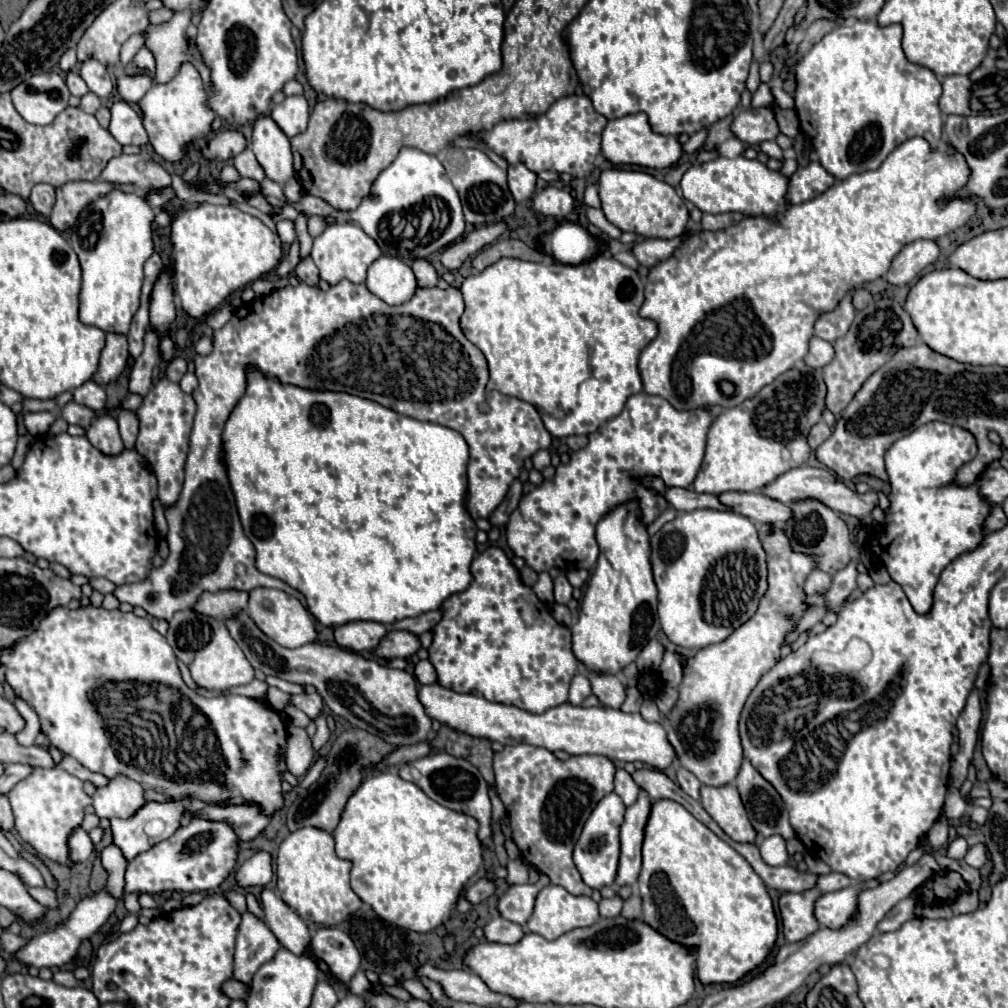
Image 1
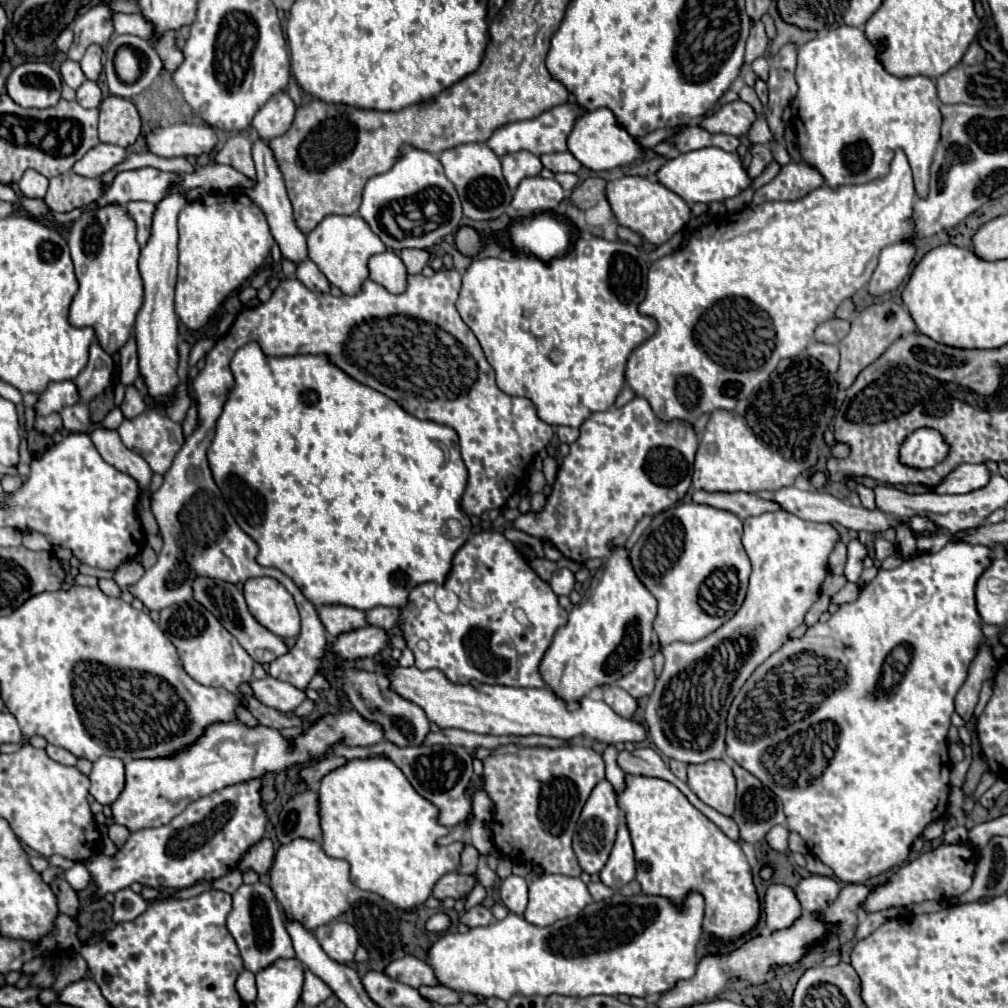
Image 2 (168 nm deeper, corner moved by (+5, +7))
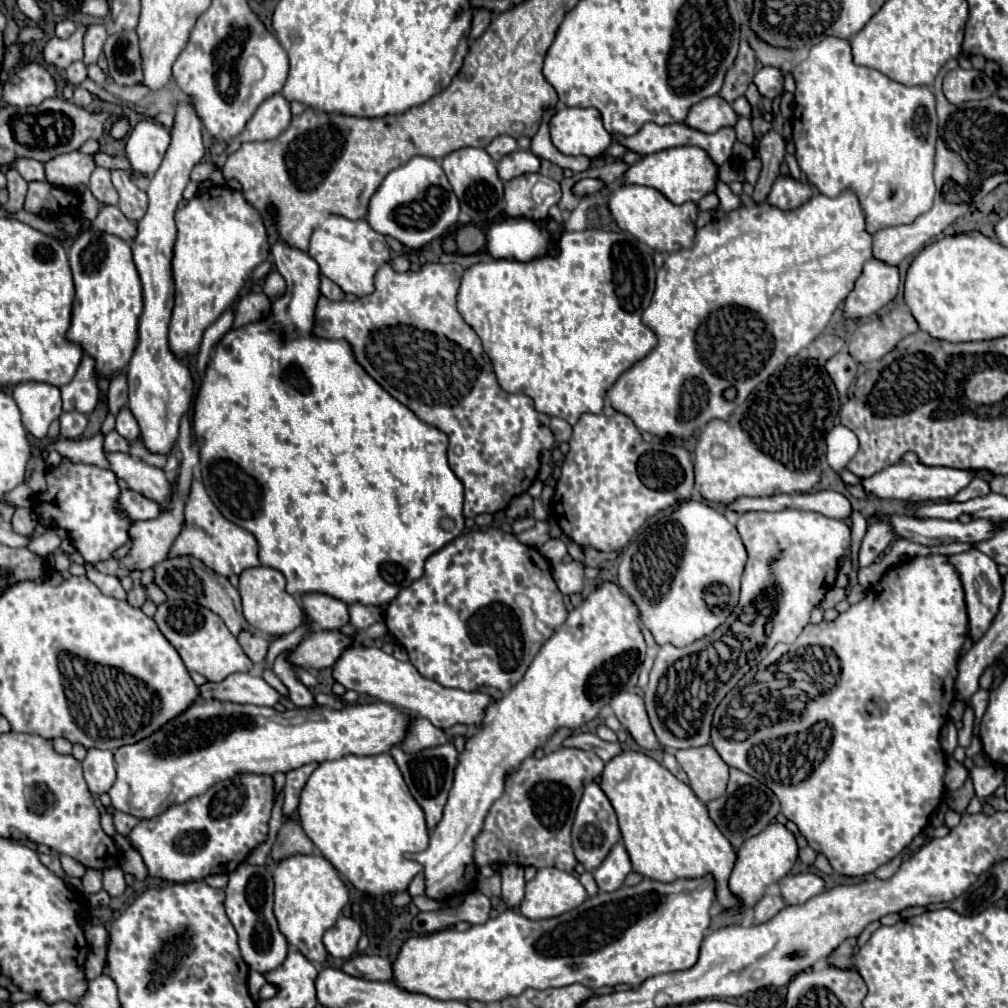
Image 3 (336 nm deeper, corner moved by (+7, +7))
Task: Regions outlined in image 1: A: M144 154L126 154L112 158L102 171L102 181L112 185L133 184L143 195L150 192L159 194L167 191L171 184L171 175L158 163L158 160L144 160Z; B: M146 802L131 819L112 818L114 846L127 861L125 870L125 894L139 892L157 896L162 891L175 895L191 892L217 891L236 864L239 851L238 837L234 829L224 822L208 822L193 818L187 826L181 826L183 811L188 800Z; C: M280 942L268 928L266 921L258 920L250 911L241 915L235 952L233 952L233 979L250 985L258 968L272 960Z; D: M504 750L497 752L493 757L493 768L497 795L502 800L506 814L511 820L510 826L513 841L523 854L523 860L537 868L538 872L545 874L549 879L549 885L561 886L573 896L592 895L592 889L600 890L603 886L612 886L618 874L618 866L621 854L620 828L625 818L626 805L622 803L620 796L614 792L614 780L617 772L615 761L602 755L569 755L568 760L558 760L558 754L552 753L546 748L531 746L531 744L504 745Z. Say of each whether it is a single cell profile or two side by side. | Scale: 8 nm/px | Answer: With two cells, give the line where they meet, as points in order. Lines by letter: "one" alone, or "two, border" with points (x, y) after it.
A: one
B: two, border (181, 826), (168, 837), (153, 847), (142, 851), (127, 862)
C: one
D: two, border (613, 792), (608, 793), (591, 810), (572, 848), (572, 860), (576, 869), (591, 889)

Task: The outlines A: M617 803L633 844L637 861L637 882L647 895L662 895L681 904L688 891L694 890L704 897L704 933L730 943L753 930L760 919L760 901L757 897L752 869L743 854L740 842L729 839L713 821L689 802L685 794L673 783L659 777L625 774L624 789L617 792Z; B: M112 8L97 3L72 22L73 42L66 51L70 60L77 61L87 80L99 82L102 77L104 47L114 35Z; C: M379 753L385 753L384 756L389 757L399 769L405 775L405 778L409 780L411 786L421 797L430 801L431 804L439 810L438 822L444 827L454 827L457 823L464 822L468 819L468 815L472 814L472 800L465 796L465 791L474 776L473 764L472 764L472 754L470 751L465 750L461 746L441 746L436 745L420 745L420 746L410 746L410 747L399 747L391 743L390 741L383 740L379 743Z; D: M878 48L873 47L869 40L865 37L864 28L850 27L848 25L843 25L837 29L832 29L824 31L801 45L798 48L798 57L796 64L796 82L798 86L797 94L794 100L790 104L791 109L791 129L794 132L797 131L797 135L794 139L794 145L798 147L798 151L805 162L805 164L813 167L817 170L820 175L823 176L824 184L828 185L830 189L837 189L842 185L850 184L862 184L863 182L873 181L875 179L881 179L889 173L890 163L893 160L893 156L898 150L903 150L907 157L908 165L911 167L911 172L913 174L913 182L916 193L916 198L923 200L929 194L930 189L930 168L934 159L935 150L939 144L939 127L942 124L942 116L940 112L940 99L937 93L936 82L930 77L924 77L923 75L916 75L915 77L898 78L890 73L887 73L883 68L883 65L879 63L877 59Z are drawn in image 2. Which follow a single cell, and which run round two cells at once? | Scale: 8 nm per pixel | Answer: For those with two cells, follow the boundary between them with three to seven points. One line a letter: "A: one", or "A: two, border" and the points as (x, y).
A: one
B: two, border (103, 47), (95, 43), (91, 44), (77, 61)
C: one
D: one

